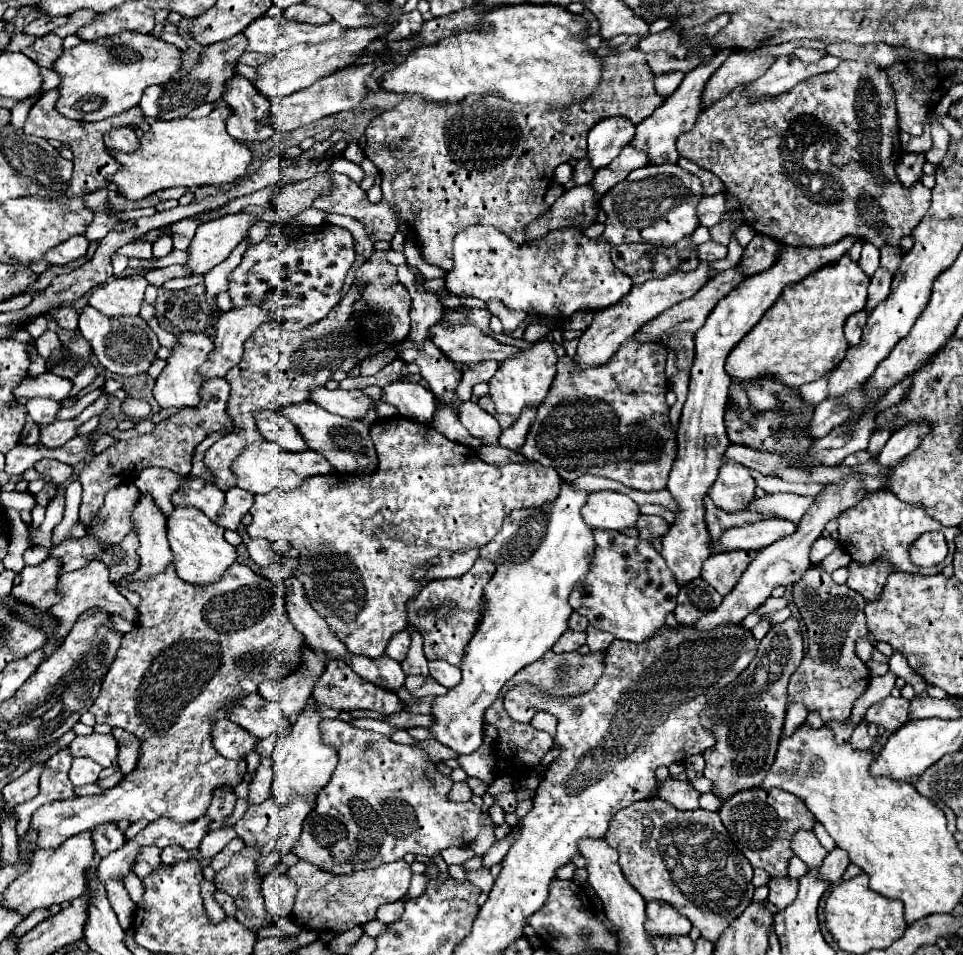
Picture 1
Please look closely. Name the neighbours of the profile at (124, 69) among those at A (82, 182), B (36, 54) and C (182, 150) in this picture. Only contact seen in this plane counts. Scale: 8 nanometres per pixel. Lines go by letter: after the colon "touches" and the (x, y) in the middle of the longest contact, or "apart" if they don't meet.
A: touches (82, 120)
B: touches (58, 58)
C: apart

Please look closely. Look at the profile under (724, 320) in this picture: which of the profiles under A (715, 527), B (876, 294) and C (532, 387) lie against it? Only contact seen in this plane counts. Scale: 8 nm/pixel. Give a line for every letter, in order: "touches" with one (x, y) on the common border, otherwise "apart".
A: touches (704, 519)
B: apart
C: apart

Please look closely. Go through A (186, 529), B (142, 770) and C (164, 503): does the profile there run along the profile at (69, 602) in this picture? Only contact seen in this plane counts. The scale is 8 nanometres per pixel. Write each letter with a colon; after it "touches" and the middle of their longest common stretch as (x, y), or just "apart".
A: apart
B: touches (136, 616)
C: apart

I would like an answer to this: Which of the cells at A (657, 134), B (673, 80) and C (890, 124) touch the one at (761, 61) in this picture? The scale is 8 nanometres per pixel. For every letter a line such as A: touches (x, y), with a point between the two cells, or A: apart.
A: touches (711, 75)
B: apart
C: touches (724, 96)

